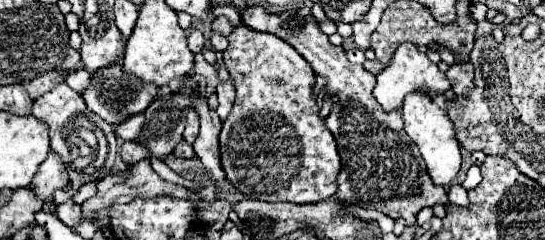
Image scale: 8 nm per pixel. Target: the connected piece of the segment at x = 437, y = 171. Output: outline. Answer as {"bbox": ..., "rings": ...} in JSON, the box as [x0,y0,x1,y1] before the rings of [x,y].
{"bbox":[402,93,462,187],"rings":[[[410,93],[404,99],[402,111],[404,111],[404,131],[418,145],[418,149],[428,165],[428,175],[432,177],[434,185],[446,187],[458,175],[460,161],[462,161],[460,145],[458,145],[452,121],[428,95],[422,95],[422,93]]]}

